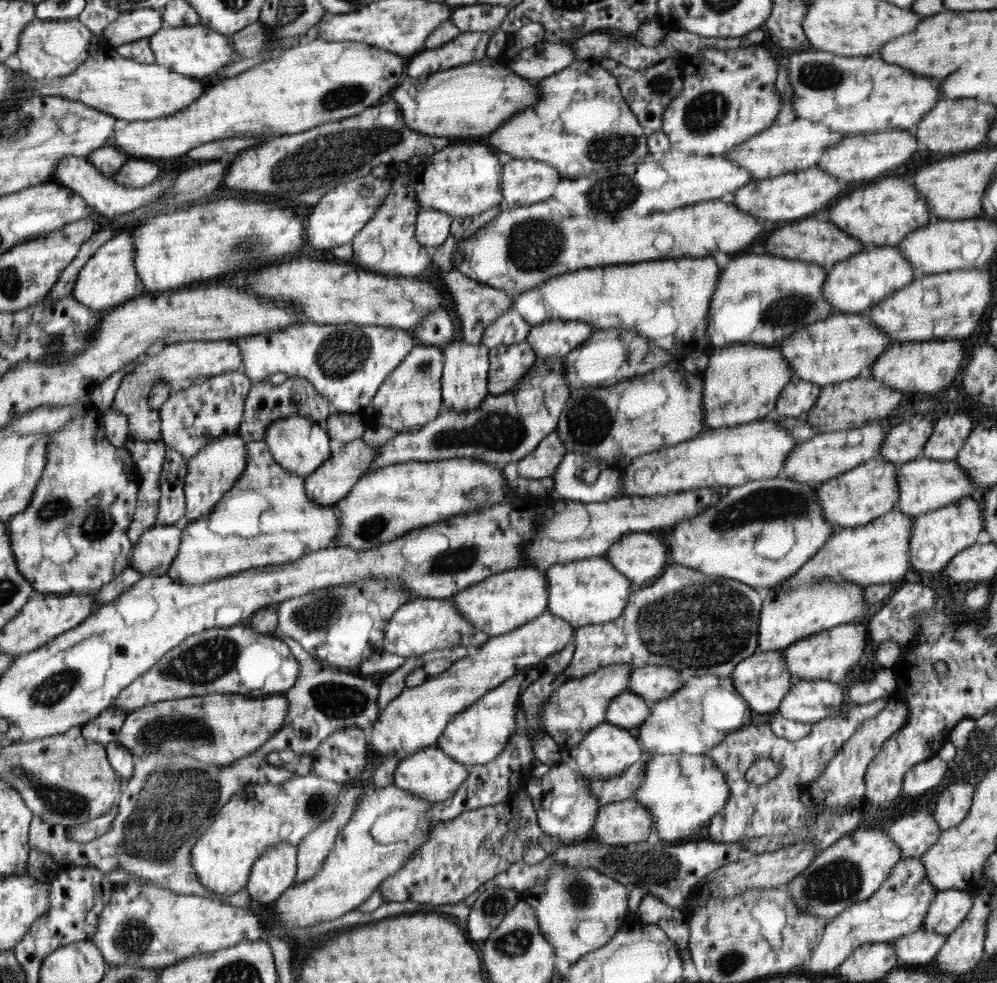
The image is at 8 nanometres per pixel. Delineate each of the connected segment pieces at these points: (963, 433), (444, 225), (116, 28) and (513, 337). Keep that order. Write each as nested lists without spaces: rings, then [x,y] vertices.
[[[952,416],[934,420],[932,437],[926,441],[922,456],[939,461],[956,460],[960,449],[974,428],[968,416]]]
[[[423,208],[415,224],[415,236],[425,247],[439,247],[450,234],[453,219],[446,212]]]
[[[141,8],[120,15],[114,23],[110,23],[103,32],[109,44],[116,48],[146,37],[155,35],[163,26],[162,10]]]
[[[516,310],[504,313],[488,325],[482,344],[488,348],[523,343],[531,334],[532,326]]]

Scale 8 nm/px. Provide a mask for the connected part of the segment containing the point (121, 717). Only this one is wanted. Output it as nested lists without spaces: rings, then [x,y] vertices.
[[[110,706],[102,714],[85,723],[81,728],[81,736],[92,743],[102,744],[106,748],[108,743],[117,740],[126,717],[123,710]]]

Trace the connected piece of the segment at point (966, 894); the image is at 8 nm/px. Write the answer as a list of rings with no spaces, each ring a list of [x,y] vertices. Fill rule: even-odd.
[[[963,889],[937,891],[922,921],[922,929],[950,935],[966,919],[973,905],[973,893]]]

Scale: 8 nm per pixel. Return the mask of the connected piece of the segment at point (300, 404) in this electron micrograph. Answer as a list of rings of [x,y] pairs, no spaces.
[[[287,378],[280,386],[273,386],[268,380],[252,382],[250,392],[246,396],[244,414],[242,414],[242,423],[240,423],[238,434],[246,442],[264,441],[266,429],[273,420],[278,420],[289,414],[298,414],[310,420],[324,423],[331,411],[332,406],[328,399],[324,398],[306,379]]]

